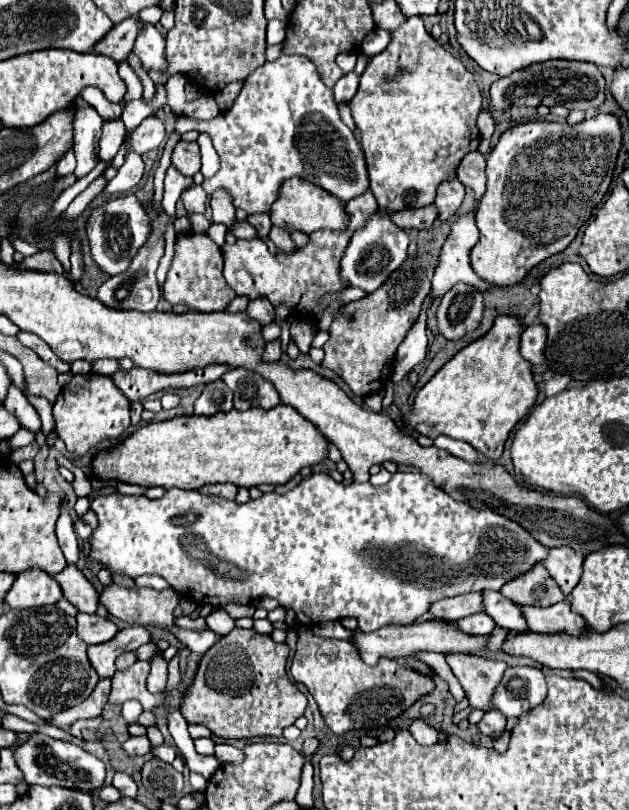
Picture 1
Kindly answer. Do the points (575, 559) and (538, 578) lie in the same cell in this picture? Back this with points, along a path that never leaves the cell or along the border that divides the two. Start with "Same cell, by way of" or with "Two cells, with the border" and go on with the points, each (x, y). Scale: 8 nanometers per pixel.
Two cells, with the border (543, 564), (545, 566), (545, 569), (549, 572), (549, 575), (551, 575), (551, 577), (557, 582), (557, 585), (561, 588), (562, 594), (567, 599)

